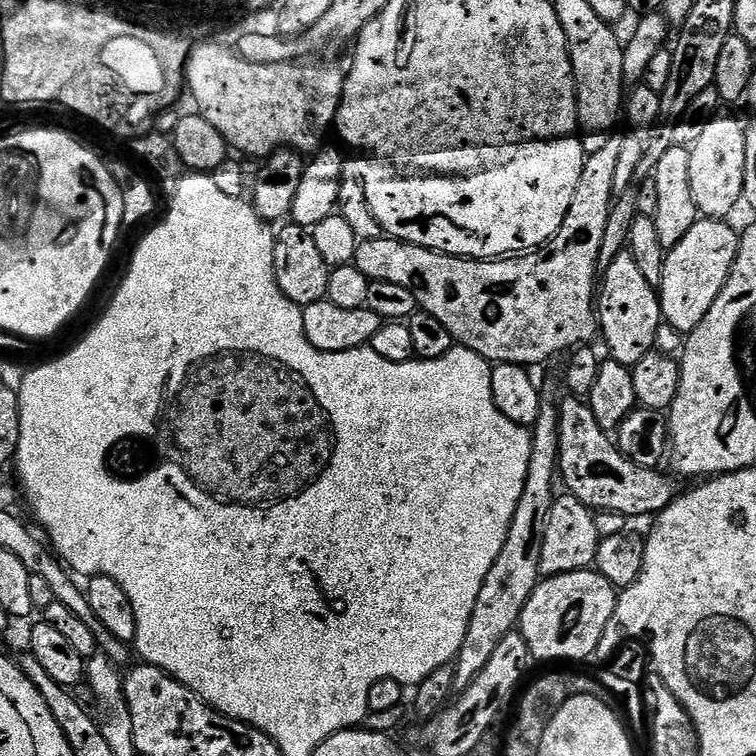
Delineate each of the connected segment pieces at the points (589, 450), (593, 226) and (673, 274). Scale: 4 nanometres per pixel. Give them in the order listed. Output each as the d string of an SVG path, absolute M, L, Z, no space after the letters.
M564 398L560 403L560 466L558 469L559 479L567 491L574 498L578 498L587 508L597 513L612 512L616 516L655 517L666 506L670 506L681 495L681 481L675 475L664 470L655 468L643 468L634 462L630 462L616 447L613 437L598 426L598 418L594 418L594 410L580 398Z
M612 134L609 135L606 146L602 146L602 150L591 153L585 159L584 173L578 182L578 190L574 190L574 202L566 214L564 224L557 230L556 235L548 241L547 245L539 250L533 250L527 254L513 254L507 258L497 258L495 260L469 260L467 256L447 256L445 252L435 252L429 248L407 244L382 234L376 240L362 240L360 242L354 261L356 268L362 270L362 274L366 274L366 278L370 282L373 280L395 282L397 286L409 288L414 294L417 305L423 311L434 314L434 318L438 318L438 322L442 322L442 326L446 326L446 330L450 330L453 341L459 347L474 350L482 359L491 362L493 365L522 364L533 366L532 364L540 364L543 360L548 360L551 356L558 355L559 352L565 351L564 353L567 353L585 342L592 342L592 339L595 336L597 339L598 336L598 269L596 263L598 262L598 254L602 250L602 237L606 235L606 218L610 218L614 193L617 191L616 171L620 168L620 151L623 148L623 142L616 137L616 134Z
M700 218L678 242L678 246L667 249L662 270L662 282L658 286L660 314L665 325L676 332L693 332L710 314L710 306L722 294L722 286L732 273L732 267L738 254L740 238L737 229L728 225L724 218Z

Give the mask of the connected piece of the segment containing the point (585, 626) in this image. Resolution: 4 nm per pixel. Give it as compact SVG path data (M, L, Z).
M585 570L541 579L522 618L518 631L528 643L529 653L540 660L584 660L598 652L606 622L614 614L617 589L598 571Z

